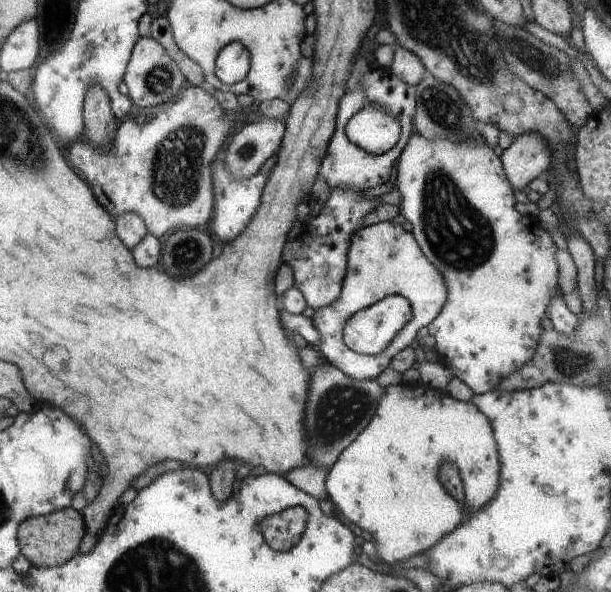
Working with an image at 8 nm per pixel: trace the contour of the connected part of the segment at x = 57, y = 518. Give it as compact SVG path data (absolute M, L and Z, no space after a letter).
M64 508L48 515L27 518L18 527L17 537L22 553L35 567L64 566L80 550L80 542L86 534L85 522L80 511Z

